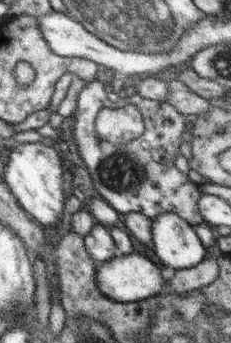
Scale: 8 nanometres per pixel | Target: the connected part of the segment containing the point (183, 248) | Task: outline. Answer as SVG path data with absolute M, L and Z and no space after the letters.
M161 213L151 218L154 240L151 247L158 259L169 268L195 268L206 257L206 249L194 229L175 213Z

